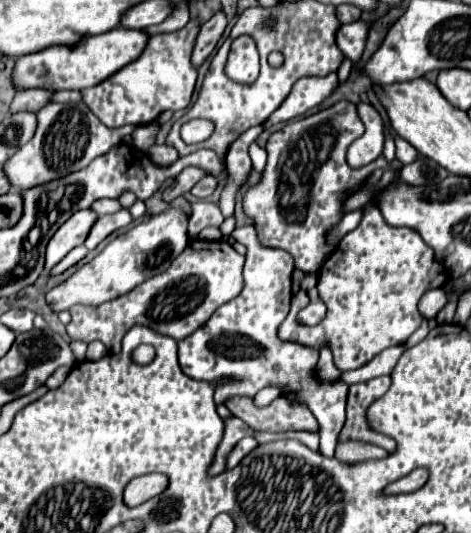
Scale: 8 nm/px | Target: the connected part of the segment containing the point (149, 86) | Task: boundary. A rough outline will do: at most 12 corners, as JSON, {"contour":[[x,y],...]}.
{"contour":[[197,21],[153,35],[83,101],[111,129],[185,109]]}

